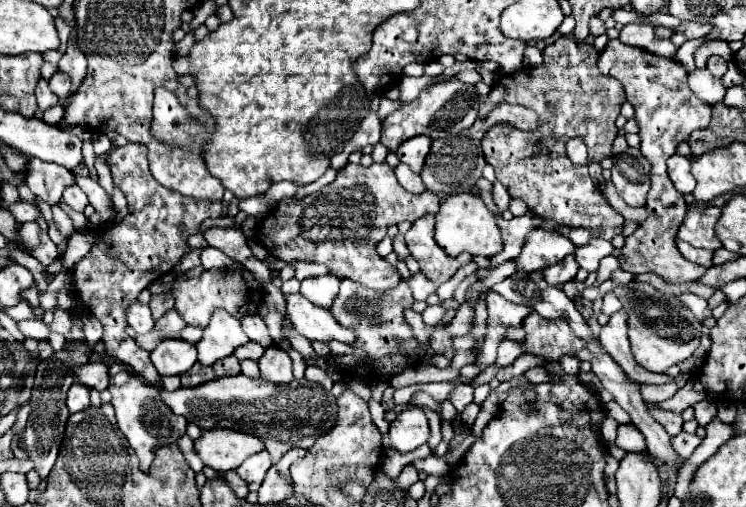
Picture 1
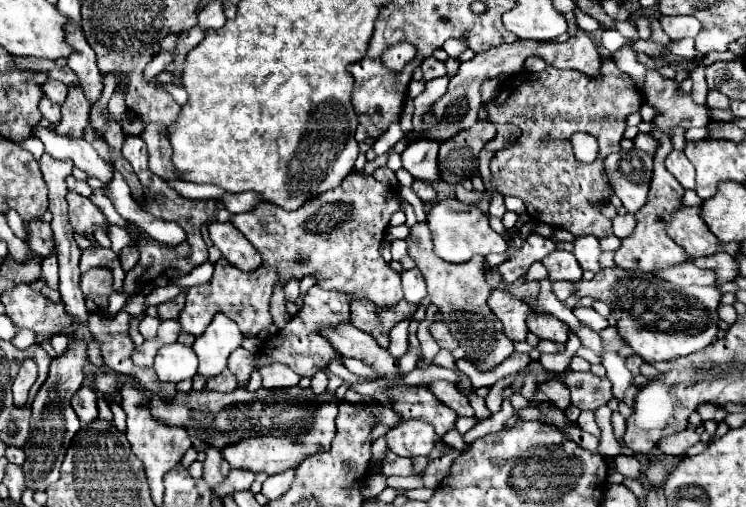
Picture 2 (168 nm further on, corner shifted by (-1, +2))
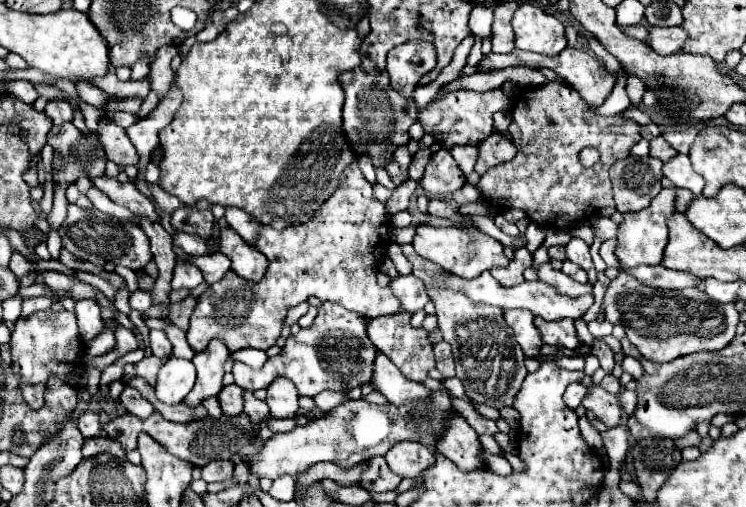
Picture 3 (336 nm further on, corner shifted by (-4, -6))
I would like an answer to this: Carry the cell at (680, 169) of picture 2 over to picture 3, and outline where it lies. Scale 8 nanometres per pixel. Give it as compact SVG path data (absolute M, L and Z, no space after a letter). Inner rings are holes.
M675 155L669 163L663 165L663 175L675 185L675 187L683 187L689 189L693 195L699 195L703 191L703 177L699 173L693 171L691 161L687 155Z

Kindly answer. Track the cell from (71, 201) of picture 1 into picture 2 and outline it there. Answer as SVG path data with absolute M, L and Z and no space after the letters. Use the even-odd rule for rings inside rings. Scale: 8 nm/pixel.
M68 191L66 201L68 201L68 217L70 217L70 225L72 225L74 233L78 233L82 237L94 235L94 231L92 231L94 225L106 229L106 233L108 233L108 221L104 217L104 213L90 199L86 199L74 191Z

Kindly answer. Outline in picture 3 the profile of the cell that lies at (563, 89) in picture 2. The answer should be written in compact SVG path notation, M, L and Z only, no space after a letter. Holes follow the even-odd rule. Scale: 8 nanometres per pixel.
M549 81L541 87L525 89L513 105L513 121L509 133L519 145L517 155L509 163L491 167L477 189L483 197L501 207L523 209L531 221L539 225L569 229L569 225L591 219L601 207L613 205L613 187L609 167L617 159L625 159L629 149L641 139L641 125L623 113L603 117L589 109L571 85ZM583 147L597 147L601 153L599 169L585 169L577 155Z

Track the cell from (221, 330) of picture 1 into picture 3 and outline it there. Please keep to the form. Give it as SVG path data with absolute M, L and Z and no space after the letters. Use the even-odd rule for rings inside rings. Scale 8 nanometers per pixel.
M213 339L205 351L199 351L193 357L193 365L197 369L197 383L191 393L185 397L187 405L199 405L203 399L217 395L223 387L225 363L229 359L229 349L223 341Z

